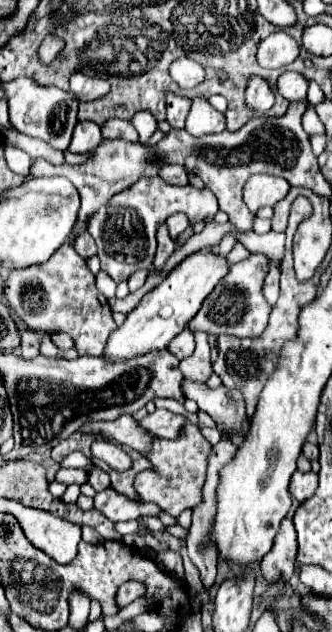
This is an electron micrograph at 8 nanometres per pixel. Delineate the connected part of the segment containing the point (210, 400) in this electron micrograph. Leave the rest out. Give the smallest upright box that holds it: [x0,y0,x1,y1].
[182,379,250,437]

